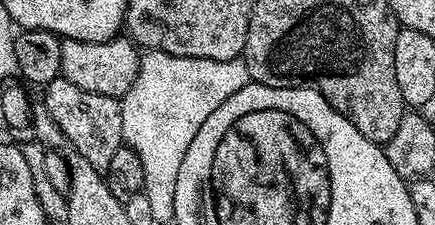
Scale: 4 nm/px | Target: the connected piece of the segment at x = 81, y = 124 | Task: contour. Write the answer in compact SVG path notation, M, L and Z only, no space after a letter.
M58 78L44 85L45 100L43 106L55 118L59 130L69 140L70 144L95 166L99 173L105 173L107 162L115 155L115 150L123 146L123 137L126 135L123 130L123 114L121 113L121 102L116 96L104 96L103 94L91 94L91 90L79 90L75 82L67 82Z

